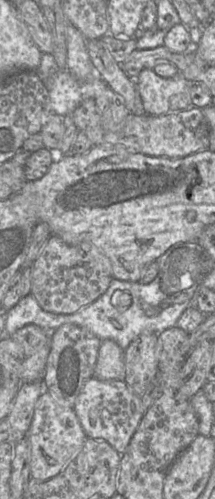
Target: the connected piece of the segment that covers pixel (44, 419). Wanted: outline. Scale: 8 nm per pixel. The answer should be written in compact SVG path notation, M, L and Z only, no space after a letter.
M49 392L39 396L26 438L30 446L30 475L37 481L46 481L58 475L80 451L87 436L73 410L61 405Z

